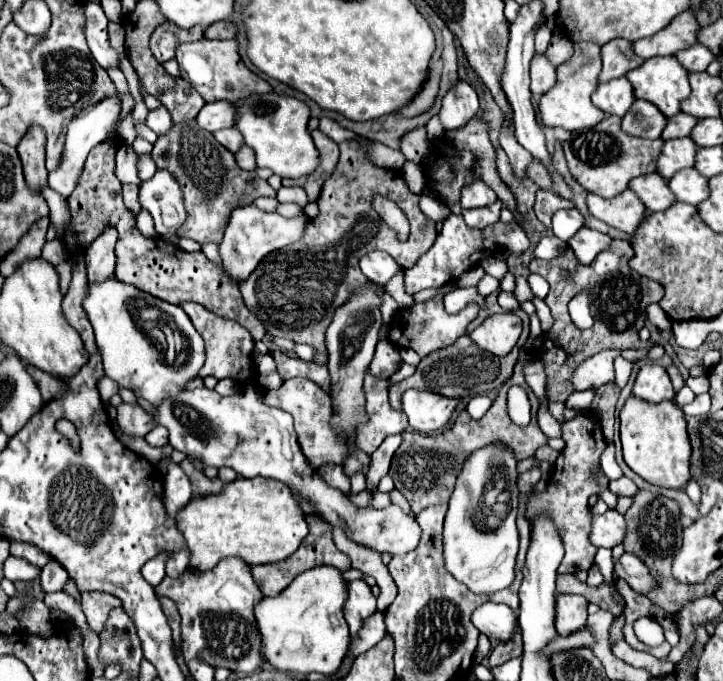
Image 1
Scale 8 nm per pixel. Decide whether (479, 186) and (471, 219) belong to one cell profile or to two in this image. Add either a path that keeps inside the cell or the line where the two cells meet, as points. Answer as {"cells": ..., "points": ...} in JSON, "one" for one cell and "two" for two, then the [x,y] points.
{"cells":"two","points":[[463,210],[472,210],[478,207],[492,206],[492,203],[495,203],[499,198]]}

